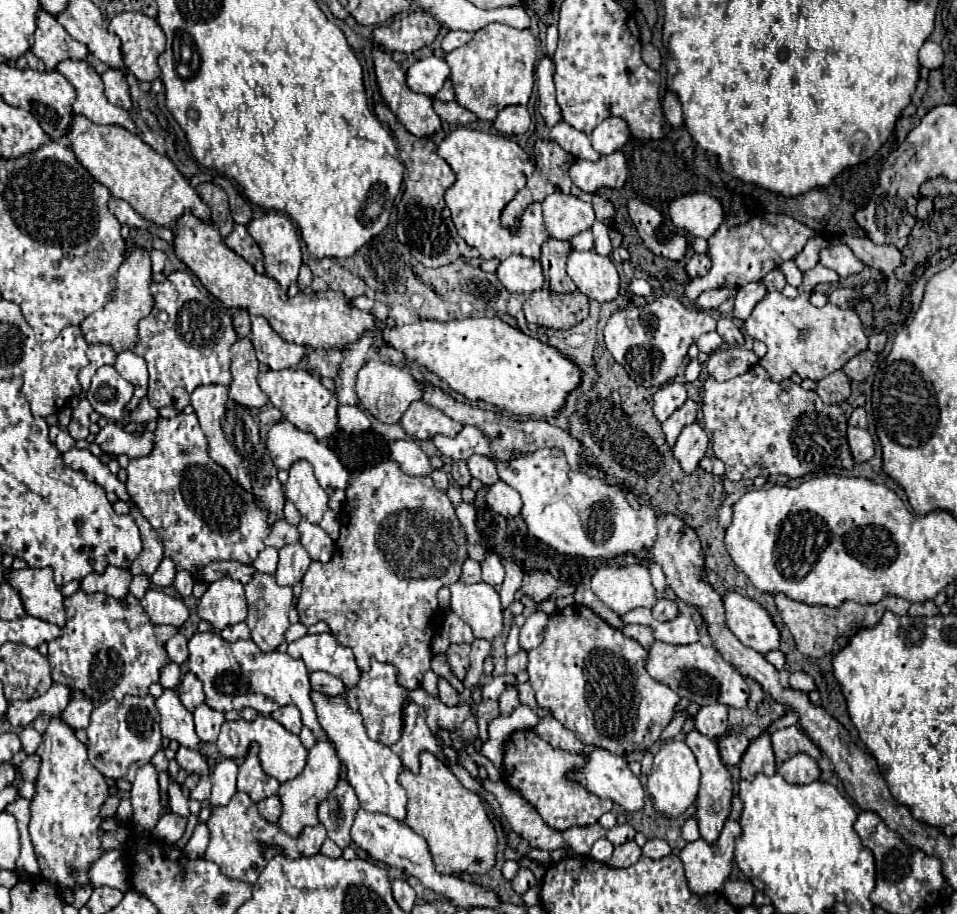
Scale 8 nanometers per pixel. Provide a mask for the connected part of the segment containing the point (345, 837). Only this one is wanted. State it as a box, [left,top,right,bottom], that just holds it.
[318,780,358,850]

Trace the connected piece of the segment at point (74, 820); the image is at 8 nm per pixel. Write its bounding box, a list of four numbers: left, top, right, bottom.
[30,718,108,888]

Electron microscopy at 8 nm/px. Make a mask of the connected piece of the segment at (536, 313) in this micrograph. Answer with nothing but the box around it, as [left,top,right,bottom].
[524,290,588,330]

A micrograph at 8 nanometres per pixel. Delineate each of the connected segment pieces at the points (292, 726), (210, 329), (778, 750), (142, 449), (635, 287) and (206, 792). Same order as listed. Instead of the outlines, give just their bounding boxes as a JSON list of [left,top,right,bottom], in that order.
[[272,704,302,734],[134,270,238,410],[772,726,822,766],[96,423,152,459],[627,279,653,296],[190,774,210,800]]

